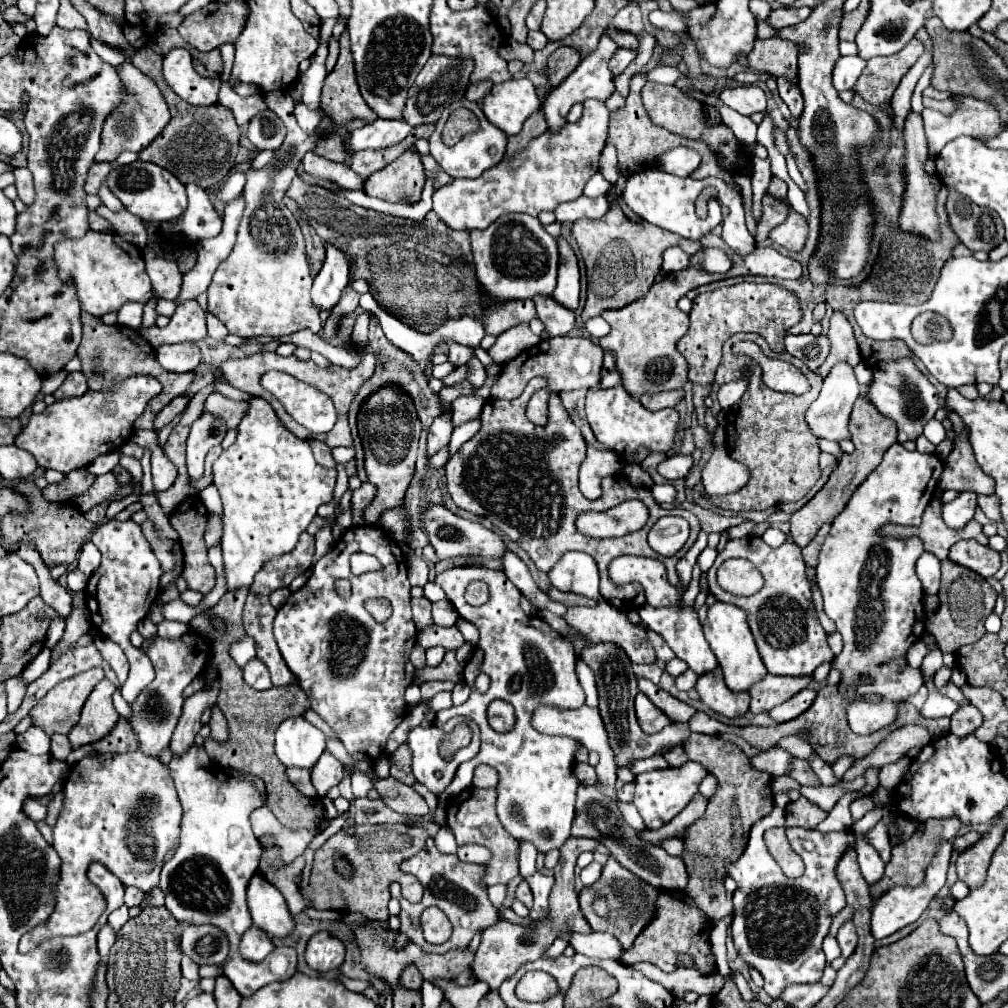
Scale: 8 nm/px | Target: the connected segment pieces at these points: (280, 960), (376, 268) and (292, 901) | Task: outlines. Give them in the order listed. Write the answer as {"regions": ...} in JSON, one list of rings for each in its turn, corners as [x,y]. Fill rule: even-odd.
{"regions":[[[[280,946],[262,962],[248,962],[246,958],[236,956],[226,958],[224,964],[224,974],[246,998],[270,982],[292,978],[296,972],[296,950],[290,946]]],[[[298,176],[292,180],[286,194],[304,210],[310,226],[324,242],[352,256],[354,278],[370,282],[370,294],[376,302],[398,320],[408,320],[410,326],[426,324],[438,328],[446,318],[456,318],[462,310],[470,310],[486,322],[486,334],[500,336],[508,328],[536,318],[534,302],[486,304],[482,296],[478,298],[474,262],[470,262],[470,230],[446,230],[434,212],[430,212],[422,224],[414,224],[356,206],[328,188],[306,184]]],[[[276,847],[264,850],[260,859],[259,872],[282,892],[291,915],[295,916],[310,907],[310,903],[302,897],[295,883],[296,876],[305,866],[305,858],[301,855],[284,866],[280,862],[279,854],[280,850]]]]}

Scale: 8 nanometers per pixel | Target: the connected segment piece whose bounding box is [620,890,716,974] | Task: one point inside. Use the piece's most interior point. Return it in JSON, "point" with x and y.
{"point":[680,927]}

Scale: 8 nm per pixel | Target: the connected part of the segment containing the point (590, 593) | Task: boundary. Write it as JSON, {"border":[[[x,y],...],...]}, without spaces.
{"border":[[[568,552],[554,568],[548,572],[552,586],[562,592],[574,592],[588,598],[602,598],[598,592],[598,566],[586,552]]]}

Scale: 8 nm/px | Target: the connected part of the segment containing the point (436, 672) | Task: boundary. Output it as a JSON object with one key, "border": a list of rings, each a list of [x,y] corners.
{"border":[[[446,652],[446,658],[436,668],[422,668],[416,670],[414,684],[420,686],[430,680],[450,680],[450,682],[462,682],[462,666],[456,662],[454,652]]]}

